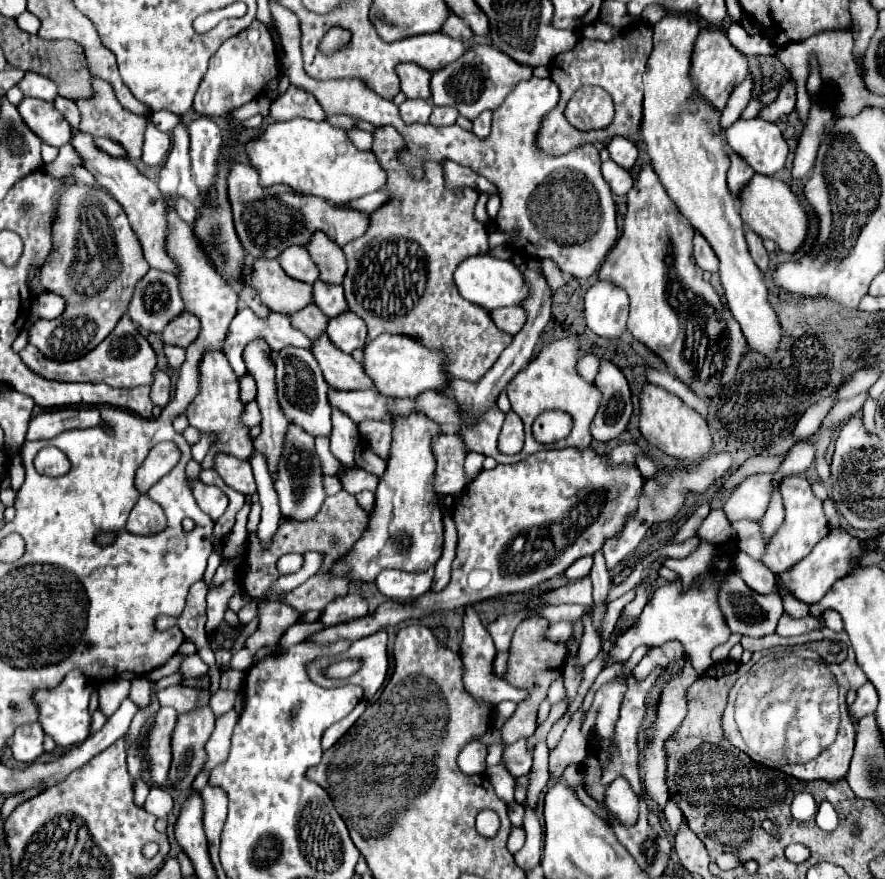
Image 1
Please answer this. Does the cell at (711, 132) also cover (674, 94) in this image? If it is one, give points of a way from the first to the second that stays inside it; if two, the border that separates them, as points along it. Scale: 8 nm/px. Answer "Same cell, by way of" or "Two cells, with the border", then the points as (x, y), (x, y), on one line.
Same cell, by way of (686, 118)

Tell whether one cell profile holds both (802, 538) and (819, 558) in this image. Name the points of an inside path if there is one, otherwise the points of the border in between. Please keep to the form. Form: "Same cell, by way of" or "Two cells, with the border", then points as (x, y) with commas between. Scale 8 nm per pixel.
Two cells, with the border (776, 575), (788, 570), (788, 567), (799, 562), (799, 560), (806, 558), (814, 550), (814, 547), (823, 538), (827, 537), (827, 534), (832, 529)

